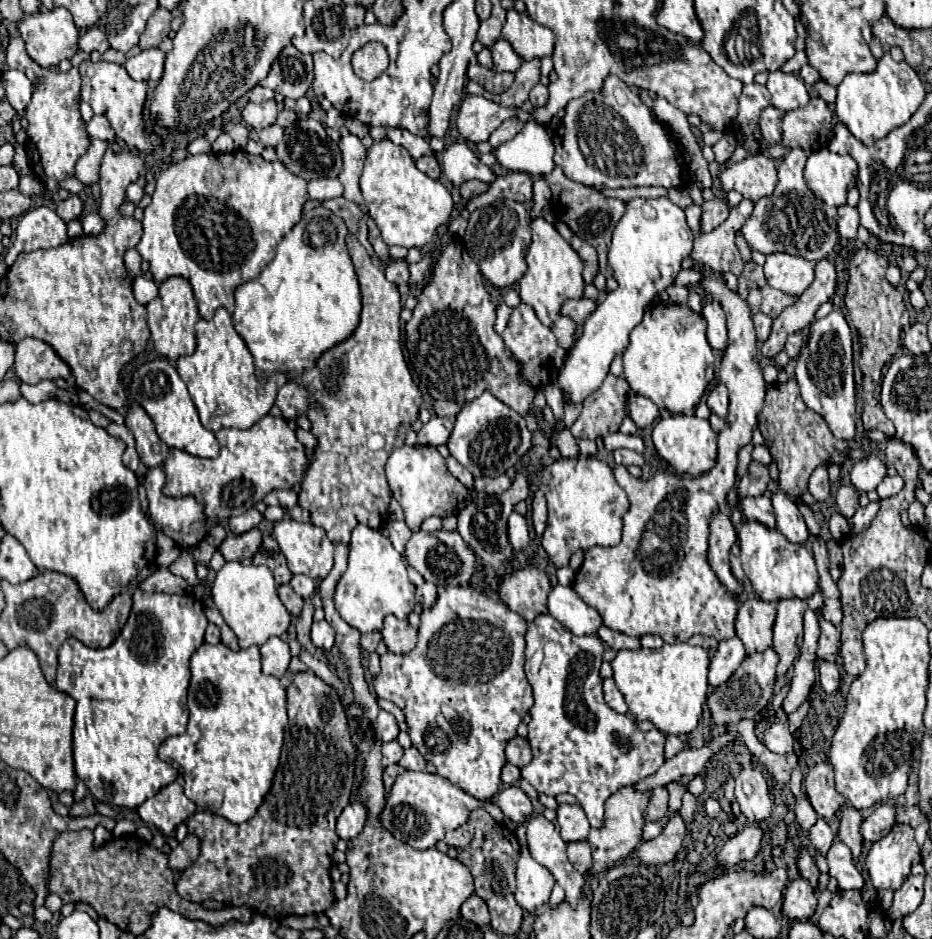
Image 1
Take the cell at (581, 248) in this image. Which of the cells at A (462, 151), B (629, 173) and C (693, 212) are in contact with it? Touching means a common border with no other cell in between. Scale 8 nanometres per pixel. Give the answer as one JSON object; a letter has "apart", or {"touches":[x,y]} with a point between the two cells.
{"A":"apart","B":"apart","C":"apart"}

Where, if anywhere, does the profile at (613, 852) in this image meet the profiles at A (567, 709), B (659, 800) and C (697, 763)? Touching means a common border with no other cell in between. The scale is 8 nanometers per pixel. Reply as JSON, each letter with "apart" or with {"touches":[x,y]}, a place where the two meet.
{"A":{"touches":[605,803]},"B":{"touches":[647,805]},"C":{"touches":[642,790]}}

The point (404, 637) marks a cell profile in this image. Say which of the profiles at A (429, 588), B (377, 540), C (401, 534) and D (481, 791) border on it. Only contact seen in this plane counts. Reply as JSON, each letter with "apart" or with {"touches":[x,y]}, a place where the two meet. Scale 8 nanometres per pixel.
{"A":"apart","B":{"touches":[395,616]},"C":"apart","D":{"touches":[407,651]}}

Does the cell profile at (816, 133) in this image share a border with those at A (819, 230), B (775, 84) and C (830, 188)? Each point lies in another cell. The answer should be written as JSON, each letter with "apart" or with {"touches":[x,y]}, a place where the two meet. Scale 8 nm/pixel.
{"A":{"touches":[800,149]},"B":{"touches":[800,106]},"C":{"touches":[817,150]}}

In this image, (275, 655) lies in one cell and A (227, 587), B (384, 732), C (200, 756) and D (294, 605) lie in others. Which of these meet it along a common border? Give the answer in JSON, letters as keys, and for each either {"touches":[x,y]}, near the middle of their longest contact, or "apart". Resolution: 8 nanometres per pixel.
{"A":{"touches":[271,637]},"B":"apart","C":{"touches":[261,666]},"D":"apart"}

